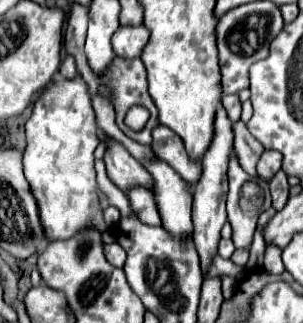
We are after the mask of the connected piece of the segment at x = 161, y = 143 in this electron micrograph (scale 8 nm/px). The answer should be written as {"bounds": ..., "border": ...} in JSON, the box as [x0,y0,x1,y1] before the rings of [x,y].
{"bounds":[152,125,202,185],"border":[[[158,125],[152,131],[152,137],[154,137],[152,151],[160,159],[166,159],[190,185],[198,183],[200,173],[202,173],[202,165],[188,159],[182,139],[170,127],[166,127],[166,125]]]}

